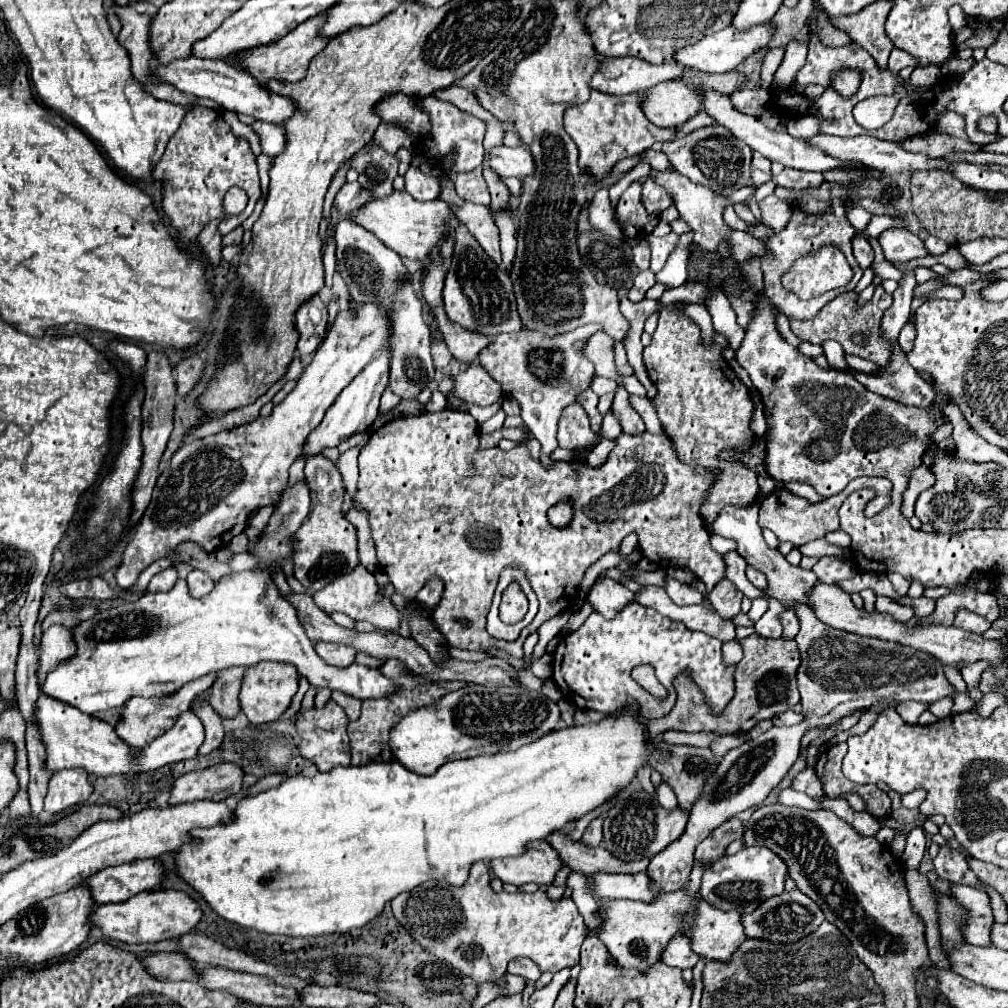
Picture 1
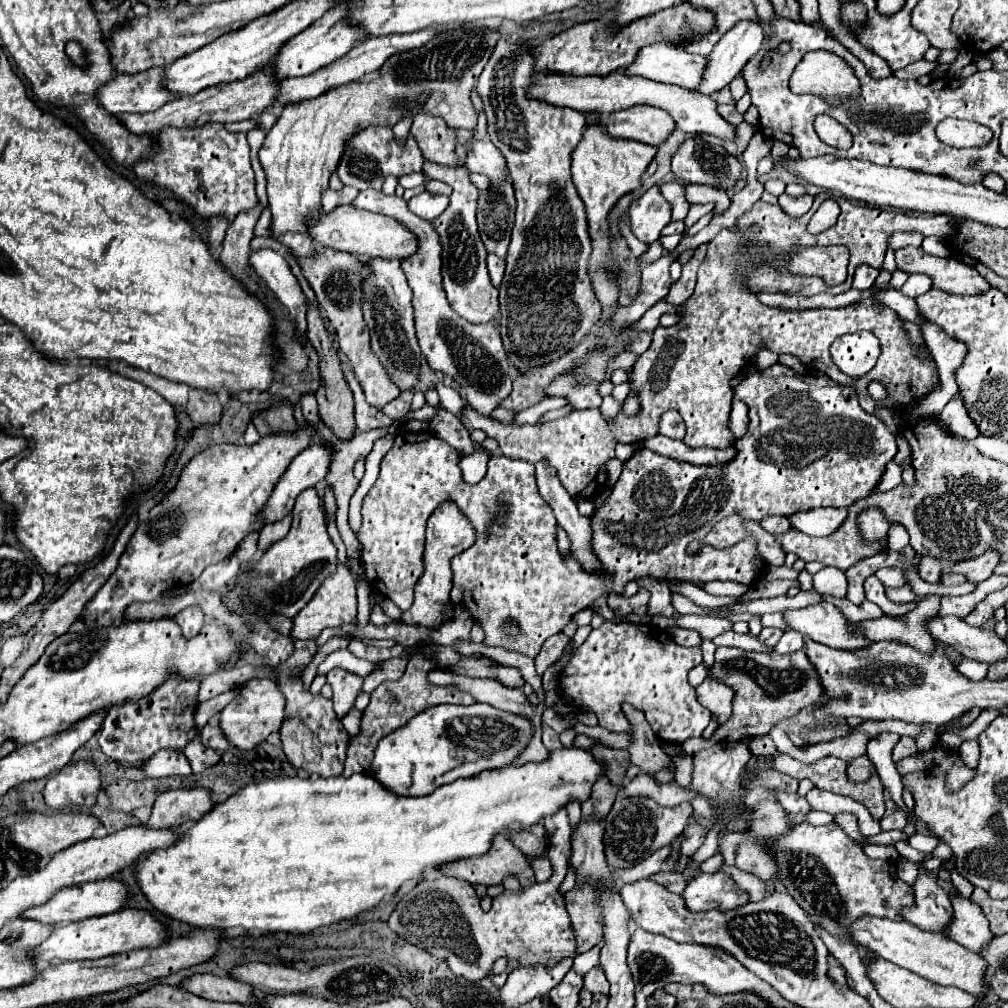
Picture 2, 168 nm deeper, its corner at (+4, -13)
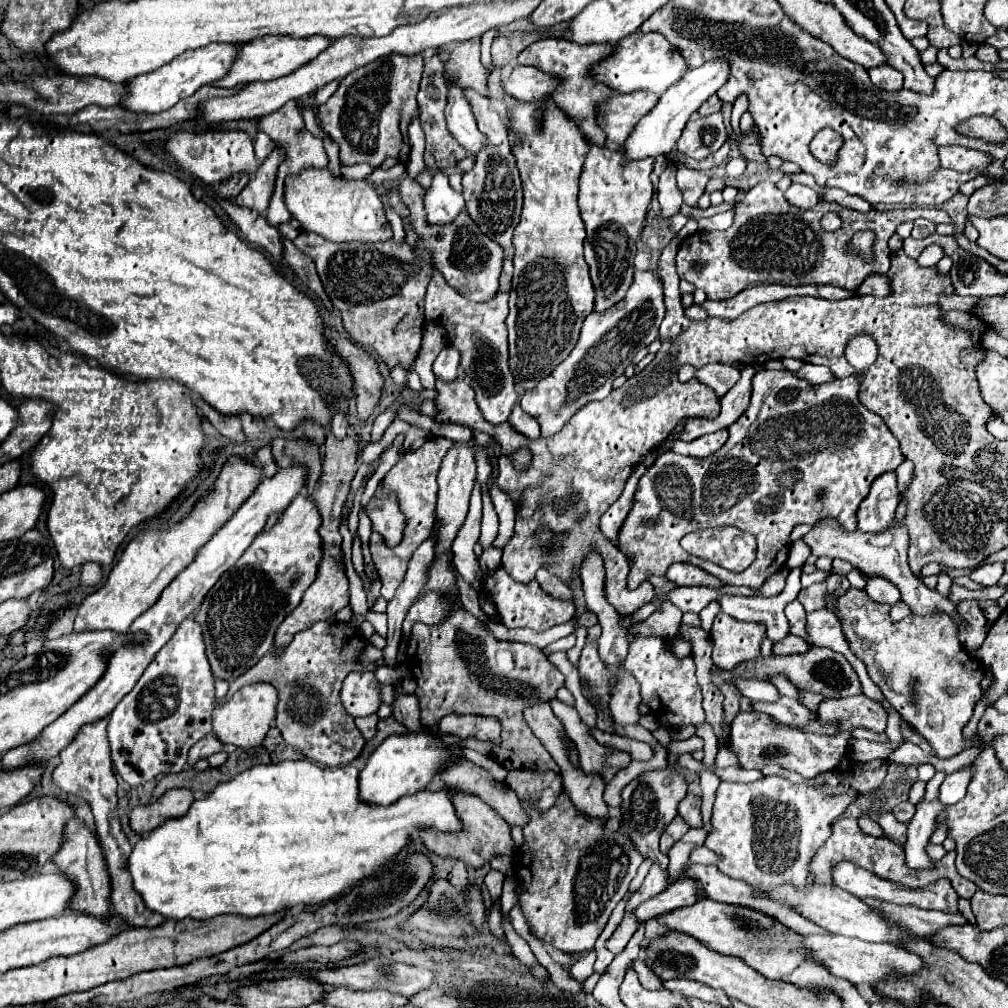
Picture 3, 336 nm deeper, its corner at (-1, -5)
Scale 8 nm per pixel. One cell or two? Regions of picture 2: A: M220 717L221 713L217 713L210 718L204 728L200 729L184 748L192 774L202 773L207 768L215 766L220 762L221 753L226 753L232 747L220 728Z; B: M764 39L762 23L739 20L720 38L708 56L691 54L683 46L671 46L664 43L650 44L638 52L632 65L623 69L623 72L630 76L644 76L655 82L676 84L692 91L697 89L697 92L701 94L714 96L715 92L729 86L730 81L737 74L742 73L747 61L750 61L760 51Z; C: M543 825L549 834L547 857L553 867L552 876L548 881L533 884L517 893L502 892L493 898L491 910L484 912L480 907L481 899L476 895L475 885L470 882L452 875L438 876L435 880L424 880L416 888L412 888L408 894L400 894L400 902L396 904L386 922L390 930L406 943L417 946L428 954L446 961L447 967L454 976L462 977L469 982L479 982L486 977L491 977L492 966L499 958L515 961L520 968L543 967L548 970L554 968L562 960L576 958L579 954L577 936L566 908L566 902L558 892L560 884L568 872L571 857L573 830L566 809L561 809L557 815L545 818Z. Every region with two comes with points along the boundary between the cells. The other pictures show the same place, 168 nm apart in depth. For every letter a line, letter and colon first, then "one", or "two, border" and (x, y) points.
A: two, border (199, 732), (201, 741), (207, 747), (220, 753)
B: two, border (707, 56), (704, 73), (697, 89)
C: one

